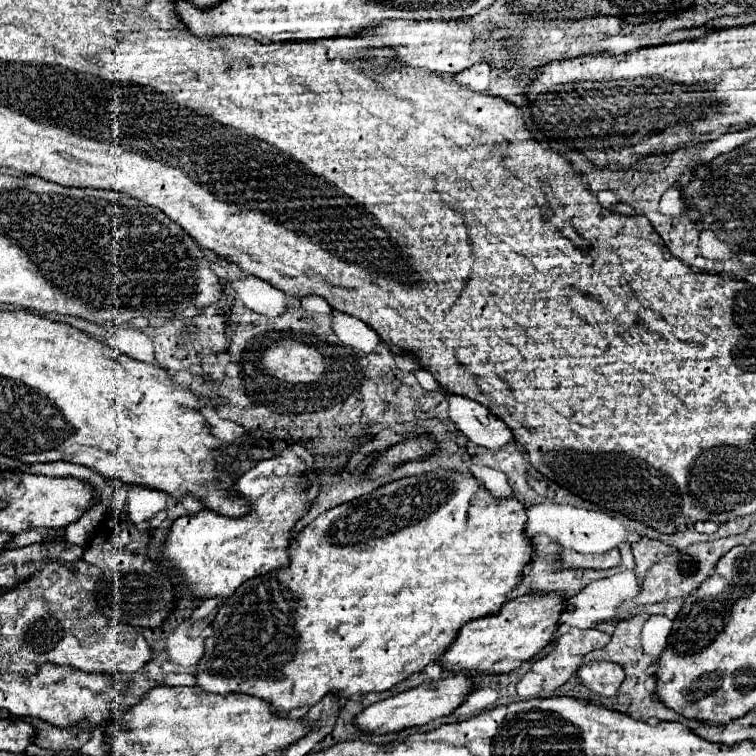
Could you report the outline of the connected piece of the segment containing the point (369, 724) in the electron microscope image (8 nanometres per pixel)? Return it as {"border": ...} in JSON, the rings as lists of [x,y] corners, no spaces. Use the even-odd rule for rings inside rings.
{"border":[[[450,674],[446,678],[440,678],[438,682],[420,684],[418,688],[400,692],[396,696],[390,696],[386,700],[380,700],[380,702],[368,706],[366,710],[362,710],[358,714],[356,726],[360,726],[362,730],[368,730],[372,734],[388,734],[388,732],[400,732],[404,728],[426,724],[434,718],[452,714],[472,692],[472,686],[474,686],[474,678],[466,676],[466,674]]]}

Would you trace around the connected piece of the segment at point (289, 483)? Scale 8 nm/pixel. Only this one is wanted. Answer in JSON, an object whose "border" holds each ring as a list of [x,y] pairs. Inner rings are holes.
{"border":[[[292,450],[260,460],[254,468],[236,480],[240,496],[248,498],[252,510],[242,518],[226,518],[212,510],[178,518],[162,546],[164,558],[172,562],[180,576],[188,580],[190,590],[200,598],[226,598],[242,582],[278,570],[288,564],[288,546],[294,524],[310,510],[312,480],[308,474],[316,470]]]}

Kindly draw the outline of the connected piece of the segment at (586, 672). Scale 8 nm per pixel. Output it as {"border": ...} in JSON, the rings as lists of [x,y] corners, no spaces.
{"border":[[[586,662],[578,670],[578,678],[586,688],[600,696],[614,696],[624,682],[624,668],[612,662]]]}

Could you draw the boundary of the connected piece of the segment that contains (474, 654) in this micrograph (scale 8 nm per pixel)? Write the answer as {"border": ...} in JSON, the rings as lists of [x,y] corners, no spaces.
{"border":[[[532,592],[514,598],[502,606],[500,614],[464,624],[456,642],[440,658],[440,664],[448,672],[512,672],[522,662],[540,654],[540,650],[552,642],[552,636],[560,626],[560,614],[566,610],[566,606],[566,598],[560,598],[560,594]]]}

